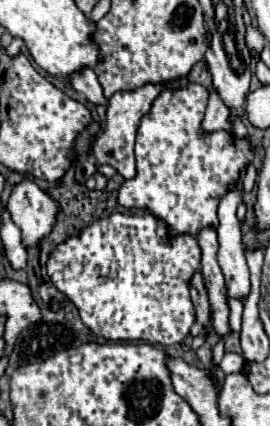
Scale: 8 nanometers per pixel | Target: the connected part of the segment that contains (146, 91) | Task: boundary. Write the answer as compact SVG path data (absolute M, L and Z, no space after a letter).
M146 84L134 92L116 92L112 98L108 98L108 108L106 108L106 122L102 126L102 132L94 138L90 154L94 156L96 166L110 164L116 168L124 178L134 178L136 176L136 166L134 166L134 136L140 124L140 118L150 110L156 94L164 90L164 84Z

